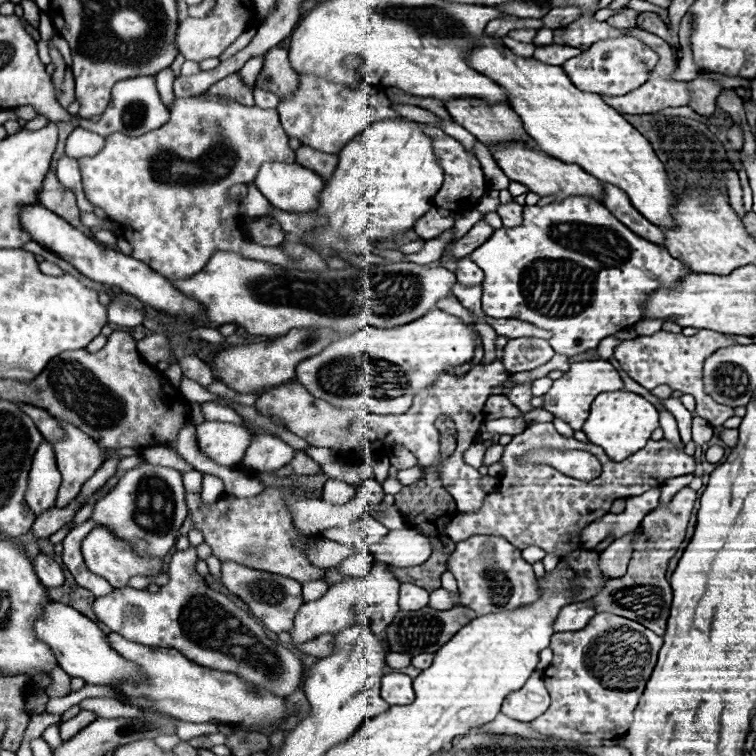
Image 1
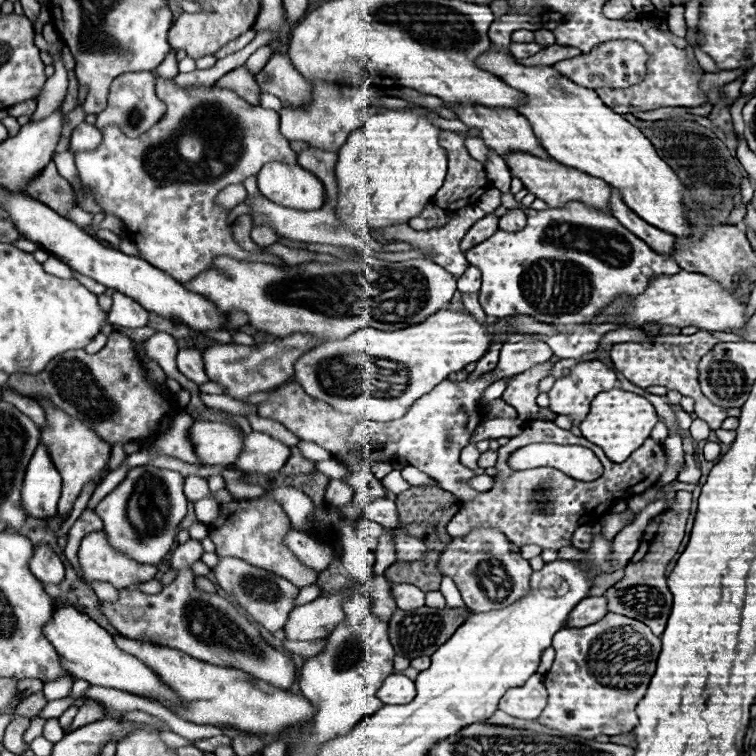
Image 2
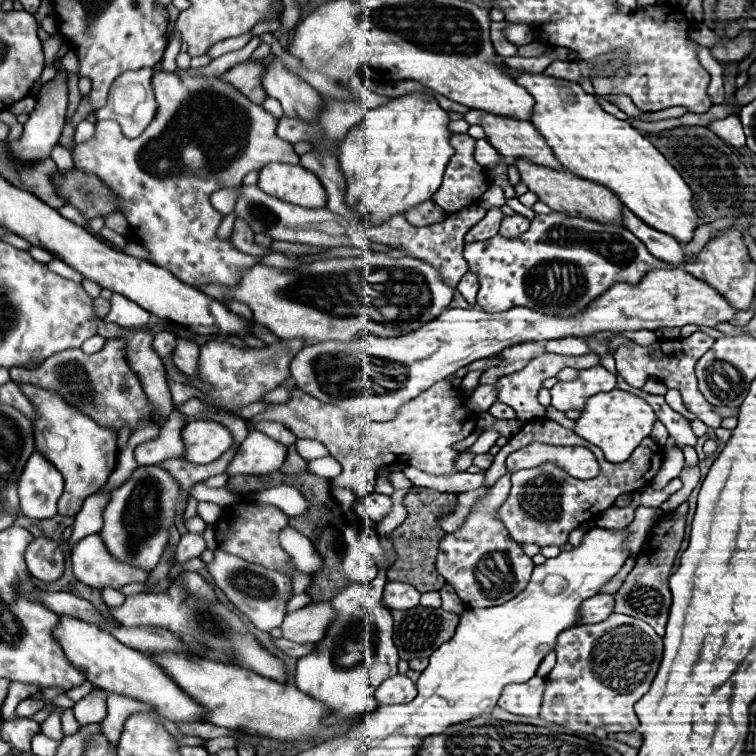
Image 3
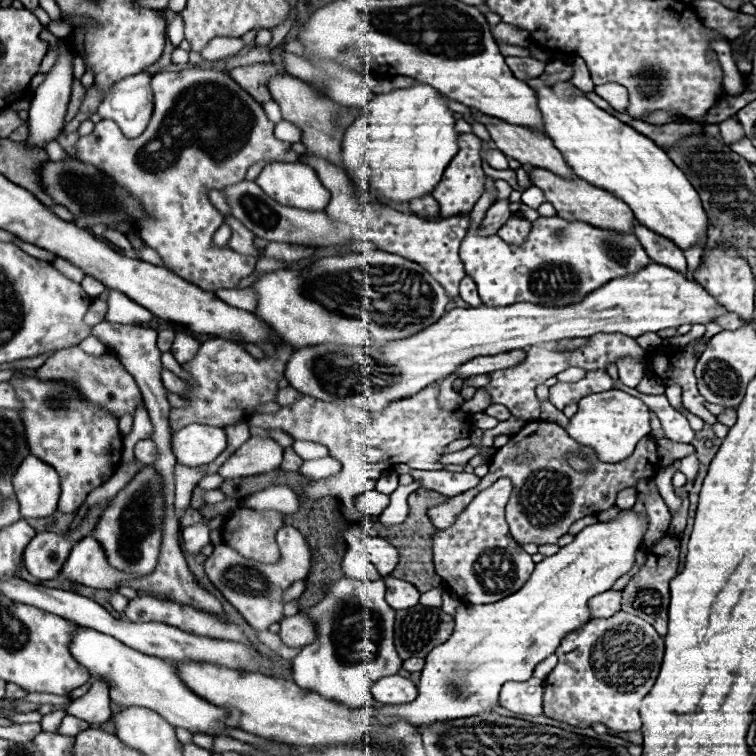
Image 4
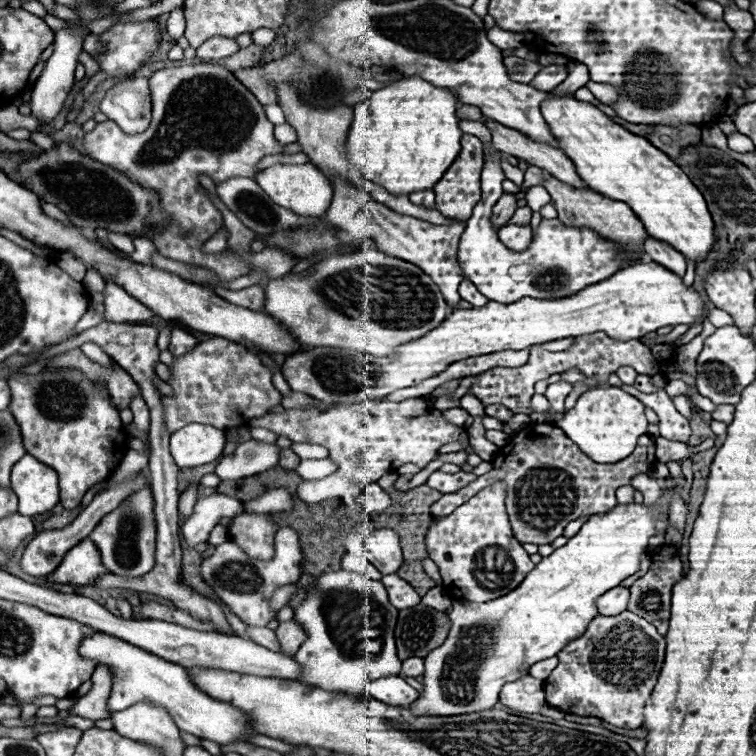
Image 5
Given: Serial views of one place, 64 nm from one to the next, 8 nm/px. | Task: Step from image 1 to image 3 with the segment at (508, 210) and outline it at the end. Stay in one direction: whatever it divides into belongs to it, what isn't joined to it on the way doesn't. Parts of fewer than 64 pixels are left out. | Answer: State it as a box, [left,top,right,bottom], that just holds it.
[500,214,530,238]

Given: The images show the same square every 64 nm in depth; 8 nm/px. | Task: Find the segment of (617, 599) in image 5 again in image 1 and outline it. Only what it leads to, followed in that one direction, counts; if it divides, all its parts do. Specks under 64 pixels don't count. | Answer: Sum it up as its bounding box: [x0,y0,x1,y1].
[554,602,596,632]

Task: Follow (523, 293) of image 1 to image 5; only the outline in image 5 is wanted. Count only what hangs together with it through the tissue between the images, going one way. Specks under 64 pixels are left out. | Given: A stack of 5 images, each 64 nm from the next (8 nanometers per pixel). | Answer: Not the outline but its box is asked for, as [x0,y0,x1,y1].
[458,120,644,302]

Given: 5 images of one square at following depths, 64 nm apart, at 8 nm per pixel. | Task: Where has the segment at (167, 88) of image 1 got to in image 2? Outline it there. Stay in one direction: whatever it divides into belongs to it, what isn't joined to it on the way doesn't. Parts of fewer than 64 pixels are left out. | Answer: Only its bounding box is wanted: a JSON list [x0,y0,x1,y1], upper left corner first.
[154,50,178,80]

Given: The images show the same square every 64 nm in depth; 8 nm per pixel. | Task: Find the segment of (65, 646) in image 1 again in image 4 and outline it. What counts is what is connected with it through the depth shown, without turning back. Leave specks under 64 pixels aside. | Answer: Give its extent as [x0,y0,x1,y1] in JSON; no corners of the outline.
[70,626,226,734]

